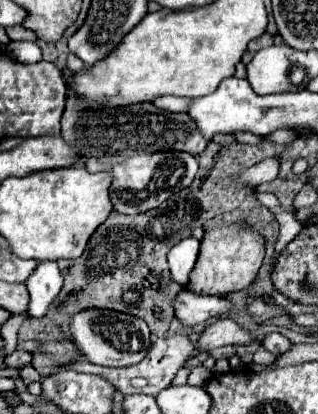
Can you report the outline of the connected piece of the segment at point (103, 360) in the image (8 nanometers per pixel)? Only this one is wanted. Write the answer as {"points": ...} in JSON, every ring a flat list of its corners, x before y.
{"points":[[82,309,70,317,70,333,78,351,96,365,124,367,142,361,150,347,150,329,144,319,114,309]]}

